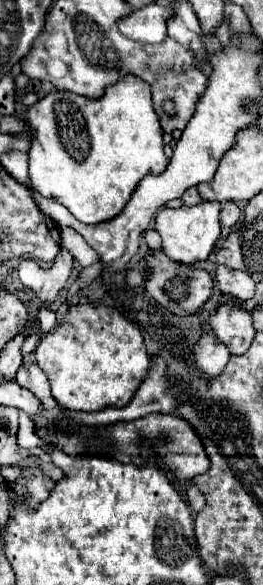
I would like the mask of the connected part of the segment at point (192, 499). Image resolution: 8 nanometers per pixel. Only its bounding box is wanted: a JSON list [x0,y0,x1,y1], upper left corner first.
[186,481,204,513]

